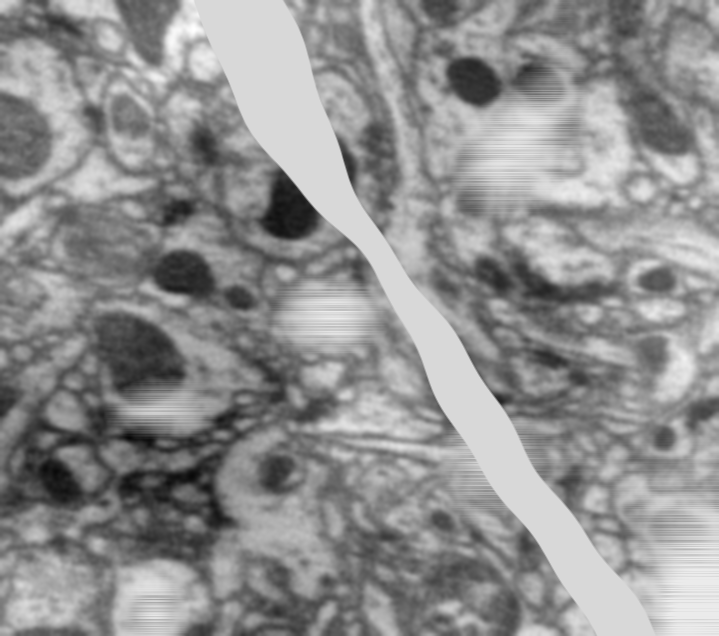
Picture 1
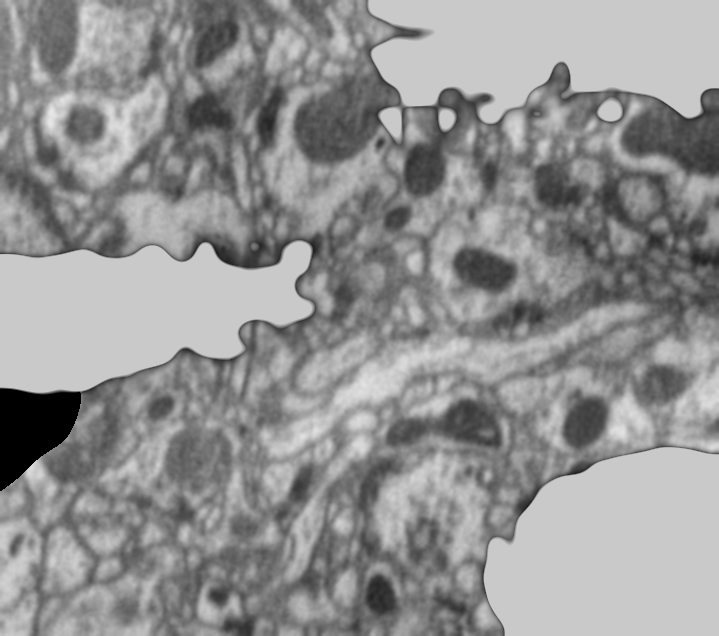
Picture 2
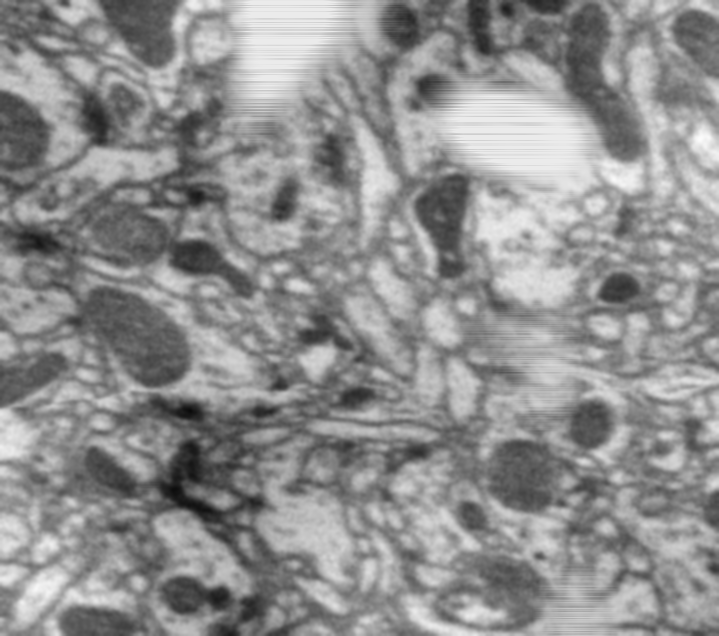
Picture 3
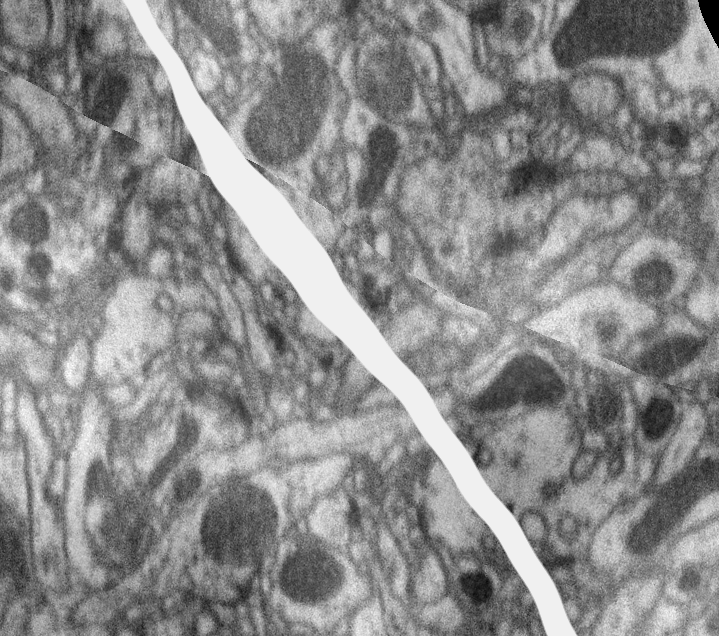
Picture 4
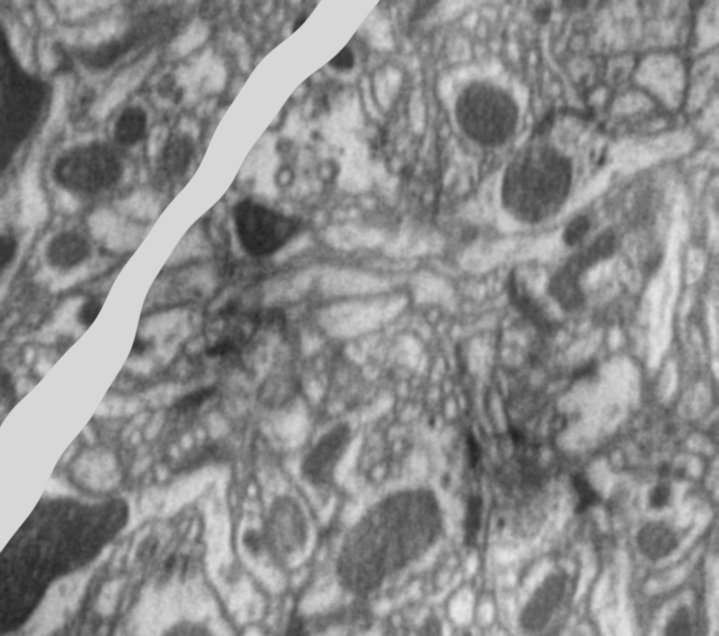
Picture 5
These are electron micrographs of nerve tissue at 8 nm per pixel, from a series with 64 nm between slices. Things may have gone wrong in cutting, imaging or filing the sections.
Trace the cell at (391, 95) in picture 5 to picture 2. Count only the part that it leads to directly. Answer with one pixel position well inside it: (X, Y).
(346, 587)

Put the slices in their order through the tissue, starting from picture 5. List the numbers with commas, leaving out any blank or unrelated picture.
5, 4, 3, 2, 1

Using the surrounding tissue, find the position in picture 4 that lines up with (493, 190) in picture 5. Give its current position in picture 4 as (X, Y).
(287, 507)

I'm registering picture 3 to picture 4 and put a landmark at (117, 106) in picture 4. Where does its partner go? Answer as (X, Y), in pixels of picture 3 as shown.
(115, 466)

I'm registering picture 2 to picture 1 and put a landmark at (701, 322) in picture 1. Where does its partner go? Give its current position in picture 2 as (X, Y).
(332, 633)

